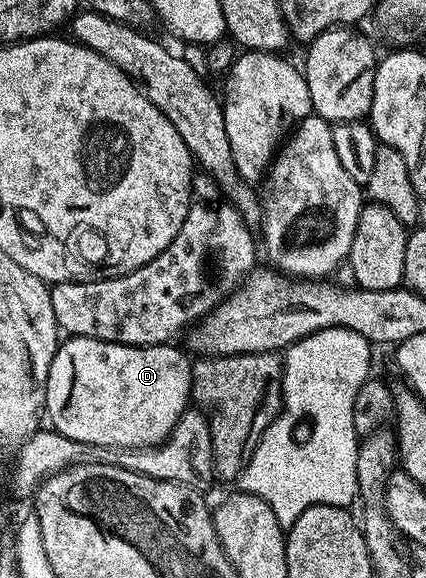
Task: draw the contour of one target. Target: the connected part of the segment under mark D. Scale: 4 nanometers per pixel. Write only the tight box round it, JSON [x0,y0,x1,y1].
[45,335,193,451]

